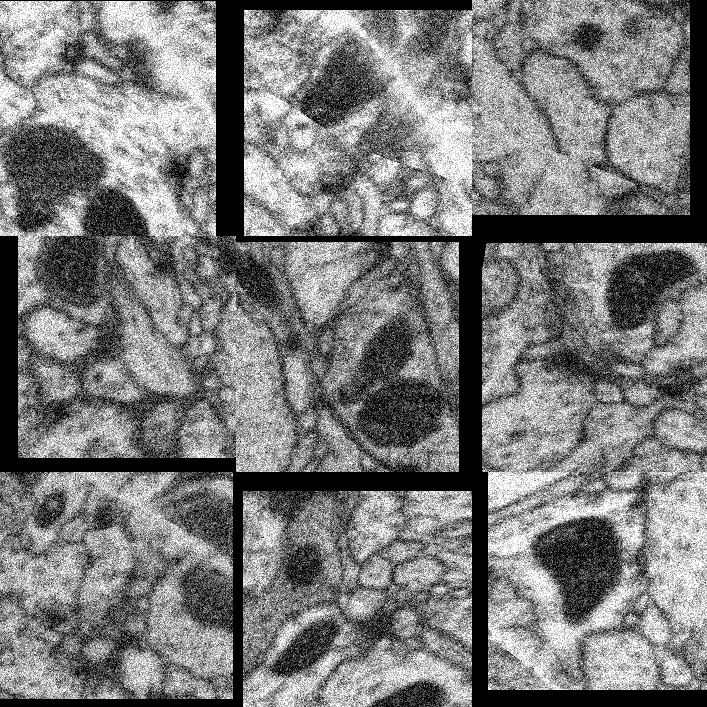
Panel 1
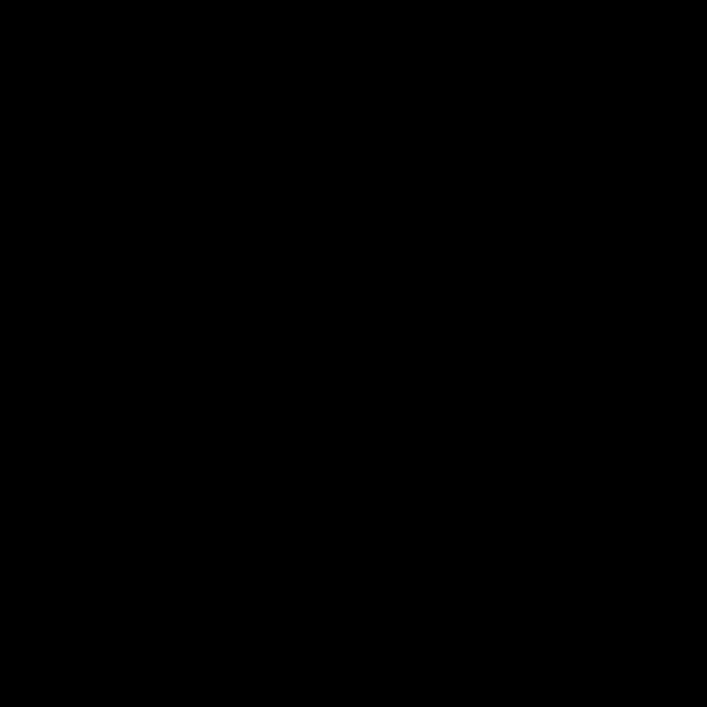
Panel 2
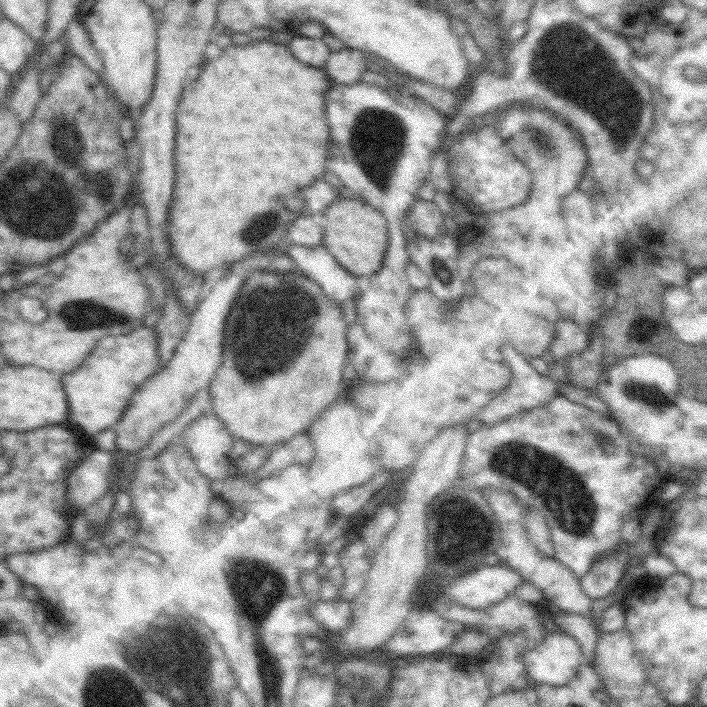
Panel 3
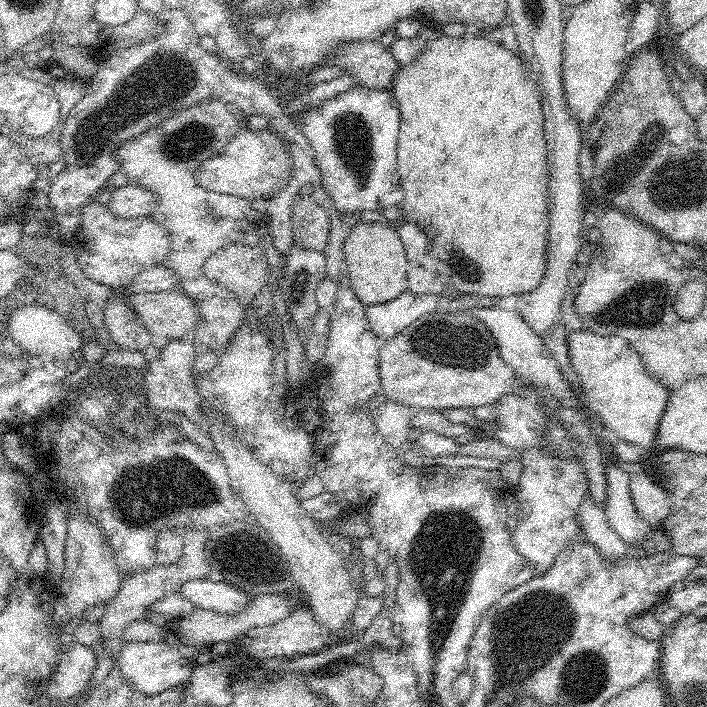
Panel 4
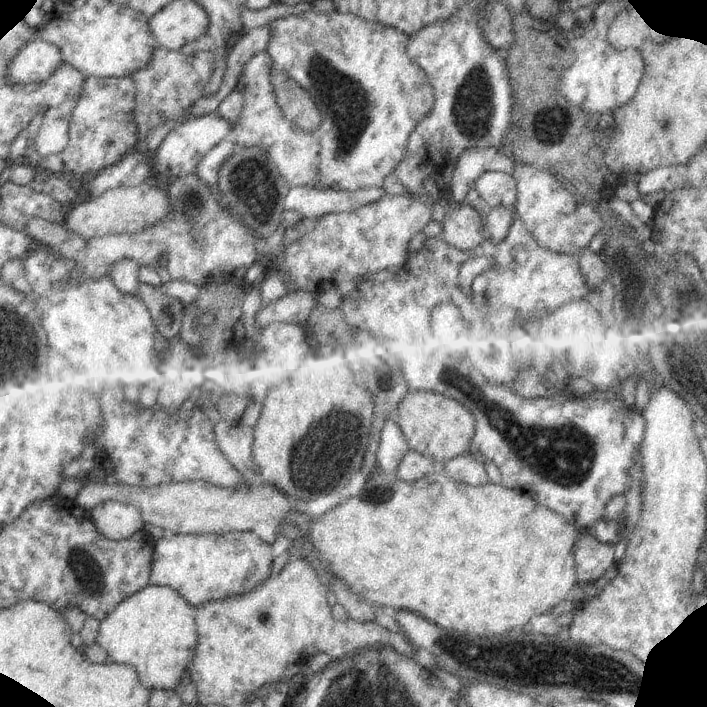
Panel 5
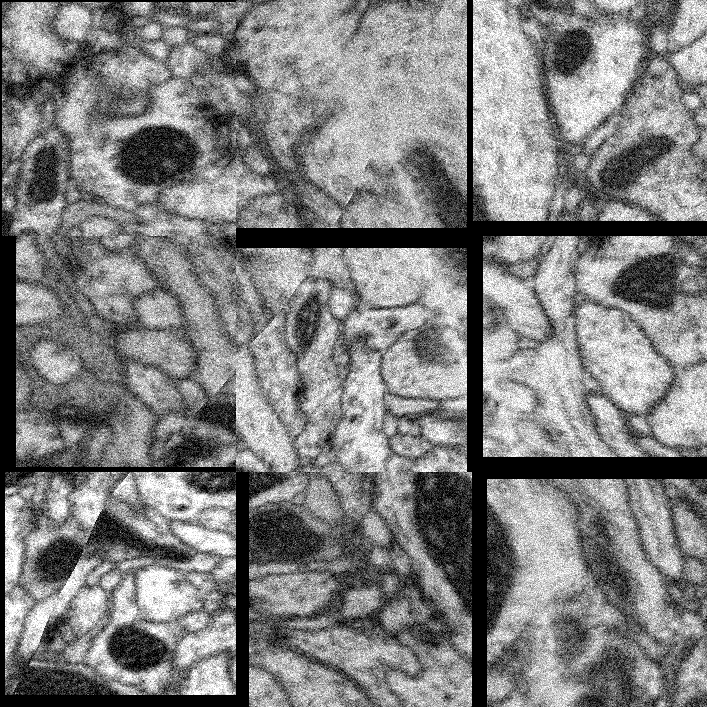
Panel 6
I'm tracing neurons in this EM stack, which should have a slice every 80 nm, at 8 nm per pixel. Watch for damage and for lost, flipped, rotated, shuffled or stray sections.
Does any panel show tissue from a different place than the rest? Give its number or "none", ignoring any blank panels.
none

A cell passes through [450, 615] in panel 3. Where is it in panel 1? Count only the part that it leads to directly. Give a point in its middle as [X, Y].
[618, 426]

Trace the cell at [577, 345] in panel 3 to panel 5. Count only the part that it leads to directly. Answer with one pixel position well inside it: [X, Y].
[498, 189]

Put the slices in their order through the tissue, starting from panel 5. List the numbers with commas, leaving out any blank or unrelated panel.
5, 1, 3, 4, 6

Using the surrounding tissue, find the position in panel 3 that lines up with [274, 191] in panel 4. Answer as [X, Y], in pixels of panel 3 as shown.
[466, 202]

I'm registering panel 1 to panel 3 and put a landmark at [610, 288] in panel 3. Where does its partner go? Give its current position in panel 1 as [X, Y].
[340, 527]

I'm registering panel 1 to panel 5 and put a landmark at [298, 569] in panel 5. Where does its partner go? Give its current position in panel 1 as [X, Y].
[534, 25]

